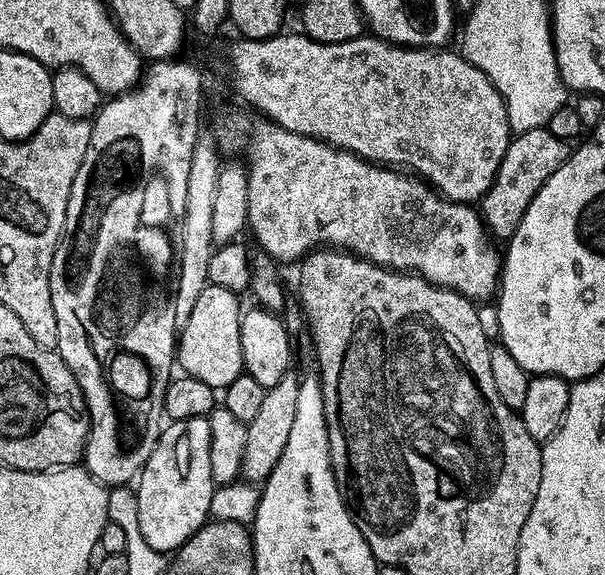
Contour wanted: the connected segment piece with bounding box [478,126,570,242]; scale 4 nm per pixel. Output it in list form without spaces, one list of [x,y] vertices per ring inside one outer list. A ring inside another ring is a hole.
[[[546,126],[513,135],[512,141],[508,143],[506,154],[502,158],[502,166],[498,170],[490,190],[478,204],[478,211],[485,229],[497,241],[511,240],[518,230],[518,222],[522,222],[524,211],[530,206],[530,202],[534,202],[534,194],[538,194],[538,190],[542,190],[546,178],[550,178],[550,174],[554,174],[554,170],[558,170],[558,166],[565,164],[569,155],[569,141],[554,138],[554,134],[550,134],[550,130]]]

